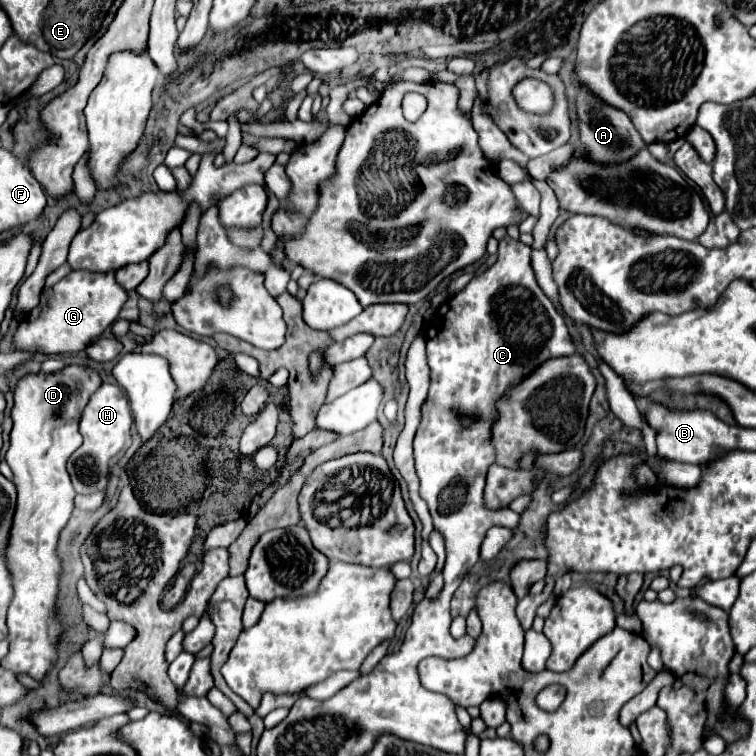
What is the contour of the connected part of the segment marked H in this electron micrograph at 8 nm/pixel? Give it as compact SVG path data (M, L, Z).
M102 384L90 396L78 422L84 442L68 460L68 474L78 494L92 494L106 488L110 476L110 460L116 456L124 456L124 452L132 444L130 426L132 426L132 414L122 388L114 384Z

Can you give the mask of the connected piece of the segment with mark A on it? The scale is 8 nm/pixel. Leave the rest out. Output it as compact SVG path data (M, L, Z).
M578 88L578 118L580 118L580 140L582 140L582 150L598 162L610 162L610 160L628 160L634 156L634 152L644 148L642 138L638 136L636 128L632 126L632 120L624 112L616 112L616 108L608 108L602 104L596 96L592 96L588 90Z

